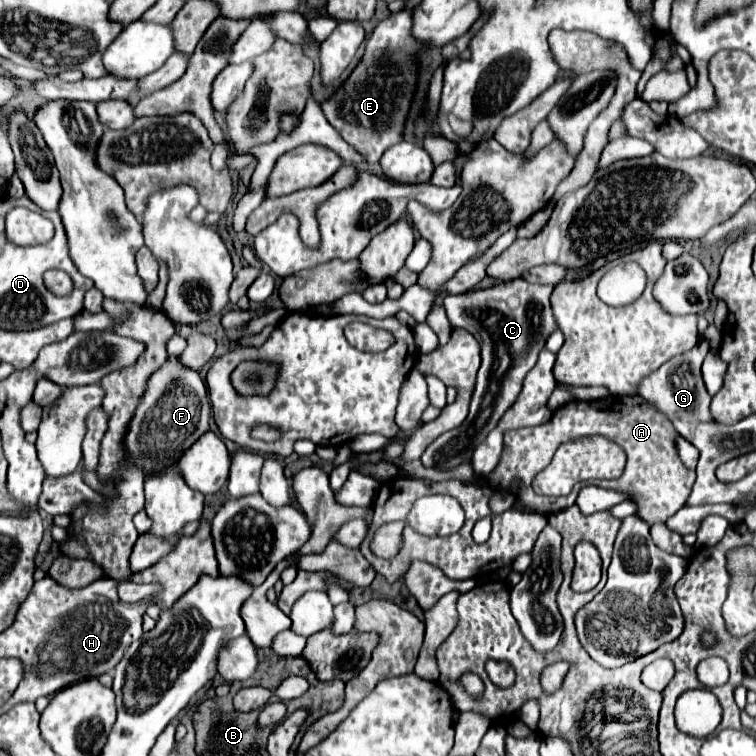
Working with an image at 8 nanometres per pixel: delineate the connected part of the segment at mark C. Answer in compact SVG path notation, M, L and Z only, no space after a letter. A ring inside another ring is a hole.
M523 278L497 284L485 290L469 290L467 294L447 294L443 306L453 328L465 328L481 342L481 368L477 374L477 386L471 398L471 408L467 420L437 440L433 440L421 456L425 468L437 468L441 472L451 470L463 462L471 460L471 454L479 442L497 426L501 416L517 400L523 378L535 366L539 352L543 350L547 338L557 328L555 316L551 314L549 296L553 286L529 284Z

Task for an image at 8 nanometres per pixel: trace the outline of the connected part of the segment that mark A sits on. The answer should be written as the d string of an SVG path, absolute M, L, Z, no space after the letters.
M607 396L603 400L571 402L571 406L561 406L551 416L551 422L545 422L543 426L505 432L503 454L499 458L499 466L495 466L495 470L489 476L485 476L485 482L489 482L497 490L509 490L515 480L521 480L521 486L517 488L517 494L515 494L517 502L541 514L559 512L567 506L573 506L581 488L575 488L569 496L545 498L545 496L537 496L531 490L531 480L551 462L555 450L563 442L571 442L575 438L585 438L593 434L599 434L615 442L617 446L621 446L627 454L627 464L625 464L625 472L617 480L593 480L581 486L593 484L599 488L617 490L617 492L627 494L637 504L639 518L643 518L649 526L657 522L665 522L677 510L685 506L691 494L693 482L695 482L695 472L687 470L677 454L675 440L679 434L669 422L669 418L665 414L659 414L659 410L655 410L655 404L647 402L641 396L635 396L635 398Z

